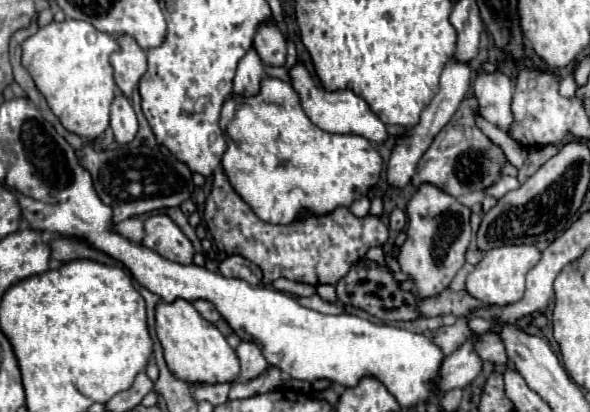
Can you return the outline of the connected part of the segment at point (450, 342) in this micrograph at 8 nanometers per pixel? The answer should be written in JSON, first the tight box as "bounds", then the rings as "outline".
{"bounds":[434,317,470,355],"outline":[[[458,317],[454,325],[436,329],[434,337],[436,337],[436,345],[440,345],[440,349],[444,349],[444,355],[454,353],[470,337],[468,319],[466,317]]]}

